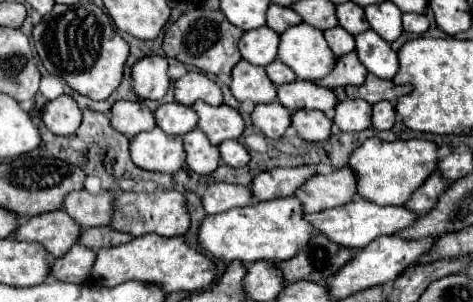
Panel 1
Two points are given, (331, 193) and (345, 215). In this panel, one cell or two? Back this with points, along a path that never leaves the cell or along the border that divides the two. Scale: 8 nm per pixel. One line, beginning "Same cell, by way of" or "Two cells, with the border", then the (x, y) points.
Two cells, with the border (305, 213), (316, 213), (348, 205), (349, 201), (357, 197)

